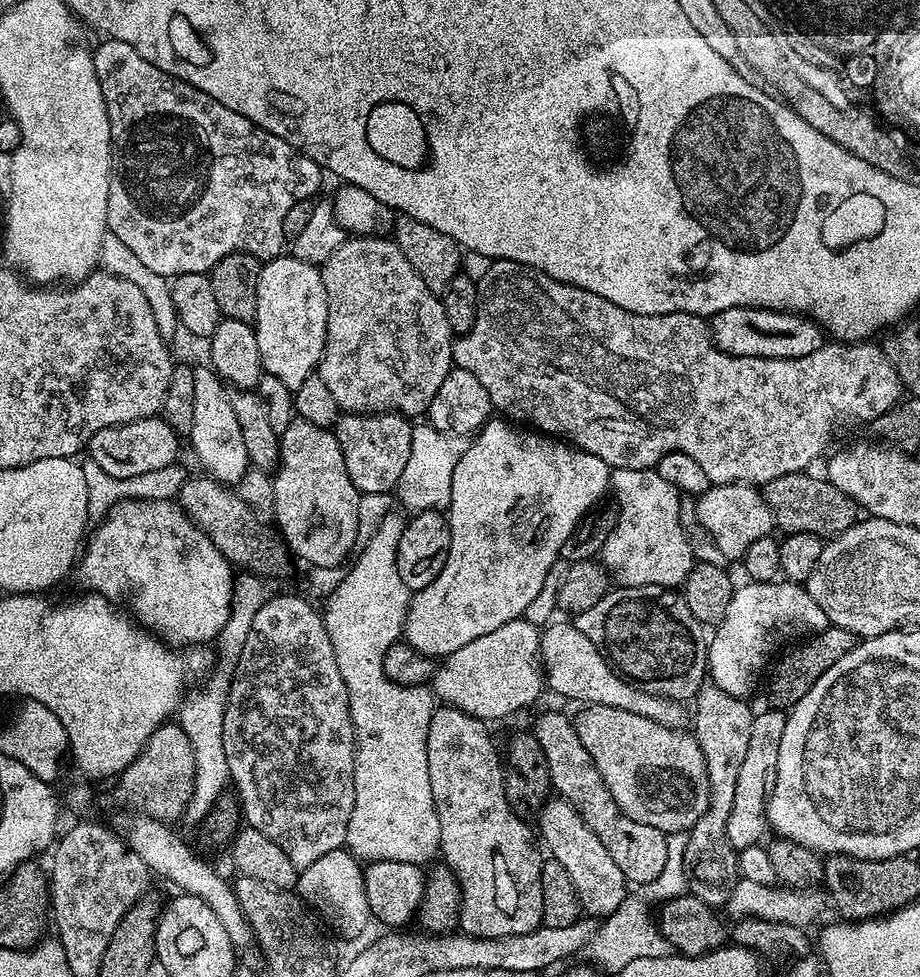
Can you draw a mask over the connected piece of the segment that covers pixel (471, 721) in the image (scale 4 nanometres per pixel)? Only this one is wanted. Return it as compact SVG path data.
M447 706L437 707L430 718L430 730L426 738L426 754L428 755L428 765L430 766L430 794L434 794L434 806L438 814L440 823L440 851L439 855L444 856L443 863L455 875L460 884L460 922L459 931L466 936L477 936L478 938L502 938L503 936L513 936L514 934L526 934L533 932L535 928L542 924L542 852L539 847L535 848L531 844L532 832L527 828L525 817L513 812L510 802L506 798L504 789L505 765L502 763L501 753L496 753L496 744L492 741L492 736L488 733L489 725L483 720L474 718L457 708Z

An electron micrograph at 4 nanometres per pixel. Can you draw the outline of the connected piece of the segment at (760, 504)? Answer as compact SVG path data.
M712 484L702 495L695 497L695 502L698 522L706 528L710 538L718 544L718 549L725 554L725 561L739 561L746 554L746 550L750 550L750 545L758 542L758 538L773 535L772 511L759 487L750 484Z

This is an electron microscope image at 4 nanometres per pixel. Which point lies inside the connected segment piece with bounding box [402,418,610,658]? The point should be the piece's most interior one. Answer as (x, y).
(515, 497)

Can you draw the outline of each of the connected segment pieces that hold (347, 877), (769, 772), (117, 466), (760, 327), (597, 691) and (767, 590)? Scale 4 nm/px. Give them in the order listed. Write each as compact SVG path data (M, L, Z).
M335 848L317 862L301 869L297 875L297 895L319 919L338 936L346 940L360 937L371 925L371 912L366 902L364 871L357 857L347 849Z
M765 707L765 712L757 711L752 717L750 742L742 767L738 769L738 782L734 786L734 806L730 806L730 818L726 822L726 834L733 849L749 848L765 839L764 831L769 831L768 803L778 782L778 750L782 746L782 733L786 731L787 715L779 708Z
M147 416L146 419L136 419L132 423L98 430L86 450L89 459L97 462L104 472L124 479L177 463L180 448L178 440L180 440L178 433L164 421L163 417Z
M731 308L722 310L710 317L712 341L716 347L731 356L749 356L750 358L802 358L814 354L826 343L826 333L815 320L795 312L775 312L773 308Z
M552 622L540 633L540 662L544 678L549 689L553 688L560 696L568 700L581 700L581 705L601 704L614 706L618 710L628 710L630 714L640 714L668 728L680 728L684 720L683 703L668 700L665 696L655 696L646 690L638 690L633 684L627 684L608 663L607 659L576 628L575 623L556 624Z
M783 578L761 584L744 582L741 588L739 585L733 591L730 606L726 606L726 614L715 625L713 632L716 633L713 636L711 633L708 640L707 675L711 683L726 695L748 698L755 690L760 675L762 680L770 661L781 649L801 638L825 632L829 626L822 606L818 606L818 602L810 598L803 583Z

